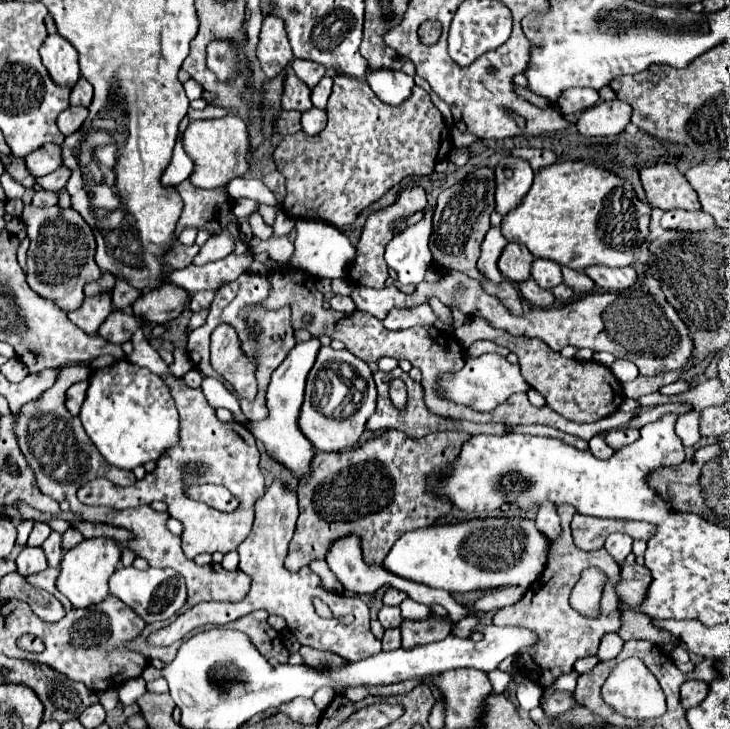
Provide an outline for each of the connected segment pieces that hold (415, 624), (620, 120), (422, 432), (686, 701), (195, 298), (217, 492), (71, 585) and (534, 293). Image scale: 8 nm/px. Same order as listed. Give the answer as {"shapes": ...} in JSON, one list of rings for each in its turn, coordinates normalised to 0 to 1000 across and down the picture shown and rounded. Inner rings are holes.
{"shapes":[[[[588,846],[582,852],[560,852],[555,849],[549,855],[549,871],[552,871],[552,890],[563,890],[571,885],[604,879],[610,871],[618,868],[618,857],[612,852],[604,852],[599,846]]],[[[851,136],[823,139],[793,158],[790,177],[796,185],[804,185],[804,188],[845,185],[856,177],[856,171],[862,169],[862,160],[864,160],[862,141]]],[[[541,506],[536,512],[525,512],[525,509],[514,509],[511,512],[514,517],[514,528],[516,528],[516,536],[519,536],[519,545],[516,545],[516,564],[505,572],[503,578],[503,588],[505,591],[519,591],[519,588],[547,588],[547,591],[555,591],[560,599],[582,599],[593,591],[637,591],[640,597],[656,597],[656,594],[673,594],[673,597],[692,597],[700,591],[700,583],[689,583],[689,580],[664,580],[664,583],[653,583],[653,580],[642,580],[642,578],[621,578],[621,575],[607,575],[607,572],[599,572],[599,569],[590,569],[579,553],[579,545],[577,545],[577,525],[568,525],[555,509],[549,506]],[[536,520],[549,520],[558,525],[558,556],[552,561],[544,561],[536,547],[533,547],[533,523]]],[[[941,934],[933,942],[933,967],[938,973],[947,973],[952,967],[958,967],[971,951],[971,940],[963,934]]],[[[292,399],[264,402],[264,405],[262,405],[262,418],[259,418],[259,424],[262,424],[264,429],[270,429],[270,427],[275,427],[275,424],[286,424],[286,416],[292,416],[292,407],[295,407]]],[[[300,665],[253,668],[253,679],[267,687],[278,687],[300,701],[319,701],[325,695],[325,684],[308,668],[300,668]]],[[[147,737],[116,739],[114,745],[108,745],[108,750],[100,750],[86,761],[86,770],[81,778],[84,783],[78,791],[78,808],[100,827],[100,833],[130,830],[149,816],[147,797],[160,781],[163,767],[166,767],[166,753],[158,748],[155,739],[147,739]]],[[[722,383],[711,391],[714,396],[714,405],[727,416],[727,421],[736,421],[736,424],[752,424],[758,421],[760,416],[760,407],[755,399],[749,396],[741,396],[730,383]]]]}

